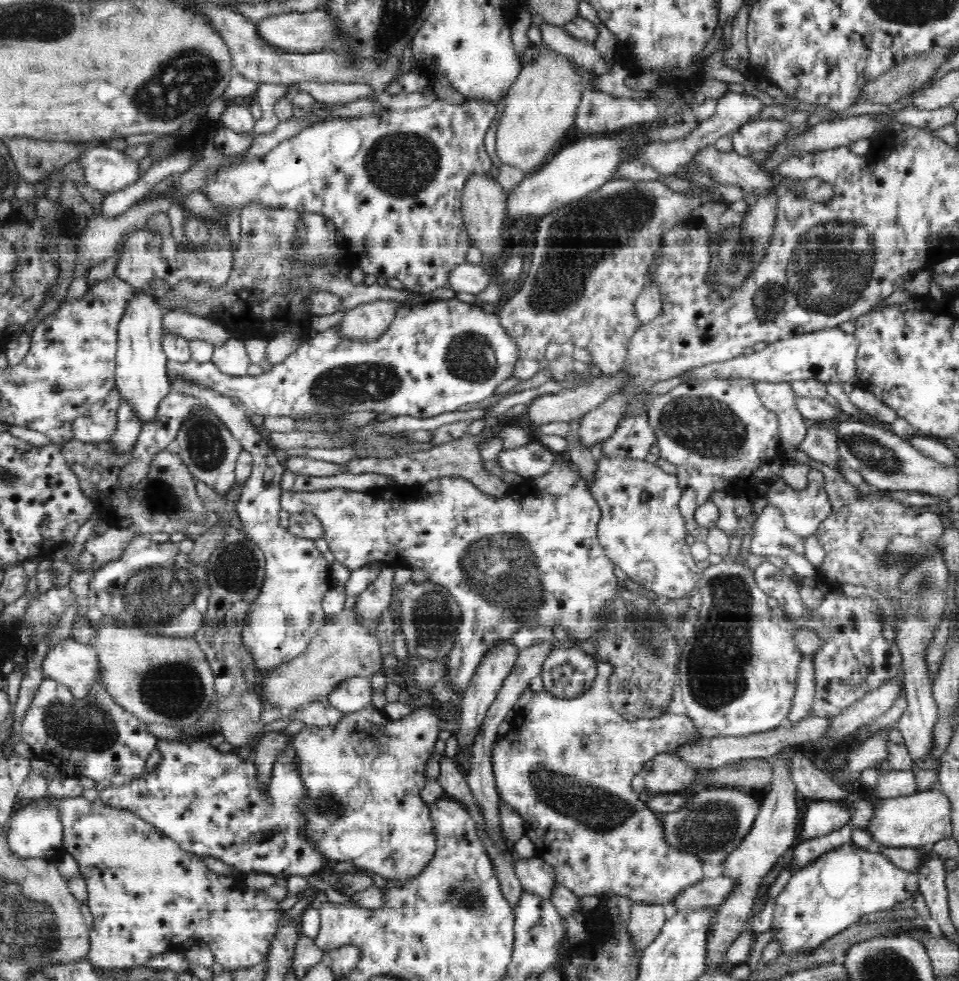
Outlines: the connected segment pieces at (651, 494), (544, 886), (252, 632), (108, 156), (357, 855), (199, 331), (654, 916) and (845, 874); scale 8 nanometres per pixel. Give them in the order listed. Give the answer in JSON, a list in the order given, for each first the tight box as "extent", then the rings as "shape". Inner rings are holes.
[{"extent":[589,455,704,600],"shape":[[[603,455],[598,460],[599,483],[590,484],[589,493],[596,498],[601,510],[597,526],[597,537],[606,556],[621,568],[626,576],[646,589],[653,590],[659,597],[670,600],[685,598],[697,586],[704,565],[698,563],[690,553],[685,518],[679,509],[681,488],[677,476],[667,474],[656,464],[632,458],[618,458],[617,455]]]},{"extent":[502,836,558,899],"shape":[[[504,836],[502,838],[504,838],[504,843],[506,843],[508,849],[512,849],[512,864],[514,864],[514,870],[518,879],[520,879],[523,892],[550,899],[554,884],[558,883],[554,876],[554,869],[544,859],[536,856],[520,859],[514,851],[514,844]]]},{"extent":[169,380,331,674],"shape":[[[174,380],[169,381],[171,390],[186,396],[193,396],[198,400],[205,402],[205,406],[216,414],[216,416],[226,424],[230,429],[234,438],[238,439],[243,448],[246,449],[253,456],[252,474],[246,482],[244,482],[240,494],[238,494],[238,502],[236,502],[236,512],[244,524],[244,532],[258,548],[262,550],[266,557],[266,578],[262,584],[262,592],[258,594],[248,608],[246,614],[246,624],[242,628],[242,645],[246,645],[246,649],[250,650],[250,656],[256,660],[258,670],[270,674],[273,670],[280,668],[286,662],[294,661],[294,658],[300,656],[307,649],[307,646],[314,635],[320,630],[324,624],[327,615],[322,611],[322,601],[326,593],[331,589],[330,585],[330,564],[323,557],[323,553],[316,549],[314,541],[308,544],[308,540],[292,536],[292,532],[288,534],[286,530],[278,530],[278,512],[280,508],[280,492],[282,492],[281,482],[282,474],[284,472],[284,465],[280,463],[276,454],[274,454],[274,447],[268,443],[268,439],[264,437],[254,423],[250,421],[250,417],[246,415],[244,407],[236,405],[232,401],[232,397],[218,394],[218,392],[210,388],[202,388],[202,385],[194,384],[194,381]]]},{"extent":[78,142,141,195],"shape":[[[98,142],[86,148],[78,161],[82,163],[87,184],[104,195],[127,188],[141,178],[138,161]]]},{"extent":[293,705,440,882],"shape":[[[369,705],[363,710],[354,713],[344,714],[342,720],[336,727],[318,727],[307,725],[302,731],[293,736],[293,748],[295,750],[295,759],[298,759],[298,773],[302,777],[304,787],[306,787],[306,796],[299,804],[300,817],[306,826],[302,826],[302,836],[310,841],[310,845],[322,853],[328,862],[350,861],[359,869],[364,869],[374,874],[379,874],[386,880],[400,882],[402,879],[414,878],[420,874],[424,867],[434,858],[436,850],[436,837],[433,834],[434,826],[431,821],[429,805],[420,797],[421,790],[430,780],[425,773],[426,764],[432,759],[430,754],[436,751],[435,746],[439,740],[440,729],[438,729],[440,718],[436,712],[430,709],[419,709],[413,714],[404,718],[392,719],[388,717],[383,710],[379,710],[374,705]]]},{"extent":[162,310,232,347],"shape":[[[181,310],[164,312],[162,321],[163,335],[174,334],[182,336],[188,341],[204,340],[214,347],[222,346],[232,338],[225,326],[218,326],[207,318],[188,314]]]},{"extent":[627,902,665,952],"shape":[[[646,902],[632,904],[627,929],[631,945],[637,952],[642,952],[660,934],[665,918],[664,905]]]},{"extent":[772,842,918,956],"shape":[[[852,842],[841,844],[793,872],[776,898],[772,923],[772,928],[776,929],[774,939],[781,943],[782,956],[814,953],[842,929],[858,924],[856,920],[860,916],[878,910],[889,911],[918,892],[918,873],[902,870],[876,849],[859,847]]]}]

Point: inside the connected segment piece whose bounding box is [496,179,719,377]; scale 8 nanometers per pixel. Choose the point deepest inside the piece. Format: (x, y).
(592, 258)

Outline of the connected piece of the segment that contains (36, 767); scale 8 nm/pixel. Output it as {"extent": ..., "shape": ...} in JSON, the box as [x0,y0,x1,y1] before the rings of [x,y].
{"extent":[30,758,83,798],"shape":[[[32,758],[30,767],[34,772],[44,773],[48,777],[48,796],[67,798],[82,795],[83,789],[79,778],[60,773],[56,766],[46,760]]]}

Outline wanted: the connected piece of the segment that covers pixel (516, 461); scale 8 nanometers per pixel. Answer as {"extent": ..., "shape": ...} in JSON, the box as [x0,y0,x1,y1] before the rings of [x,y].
{"extent":[497,440,555,478],"shape":[[[533,440],[515,449],[502,449],[497,456],[501,468],[508,472],[516,472],[523,478],[542,477],[550,470],[555,459],[554,451]]]}

